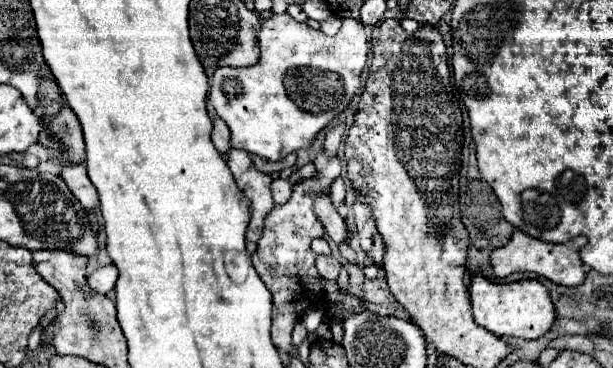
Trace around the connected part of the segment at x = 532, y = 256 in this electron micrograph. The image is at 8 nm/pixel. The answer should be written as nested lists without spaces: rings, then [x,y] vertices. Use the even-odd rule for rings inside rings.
[[[515,230],[509,244],[505,244],[499,250],[493,250],[493,254],[491,254],[495,276],[505,278],[513,272],[535,272],[561,286],[579,286],[585,282],[585,276],[587,276],[583,270],[583,262],[579,258],[579,250],[581,250],[583,242],[587,242],[587,238],[577,236],[565,244],[549,244],[549,242],[531,238],[531,236],[523,234],[521,230]]]

